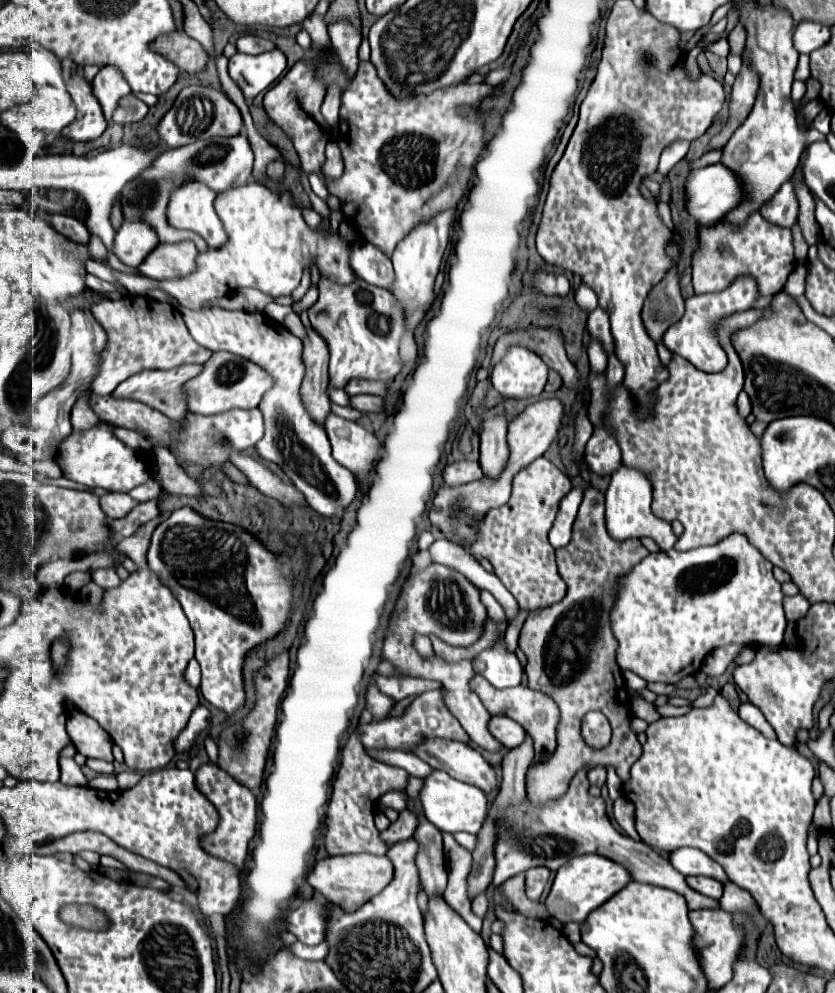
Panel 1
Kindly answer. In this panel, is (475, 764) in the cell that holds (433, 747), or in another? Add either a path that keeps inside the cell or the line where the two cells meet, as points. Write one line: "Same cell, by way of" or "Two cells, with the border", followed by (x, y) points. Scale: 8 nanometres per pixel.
Same cell, by way of (454, 760)

